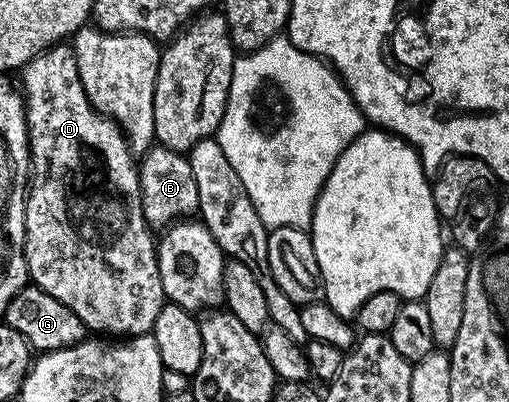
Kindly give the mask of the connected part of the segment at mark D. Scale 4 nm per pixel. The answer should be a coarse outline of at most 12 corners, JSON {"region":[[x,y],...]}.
{"region":[[59,43],[20,70],[30,281],[87,330],[166,301],[135,154]]}

